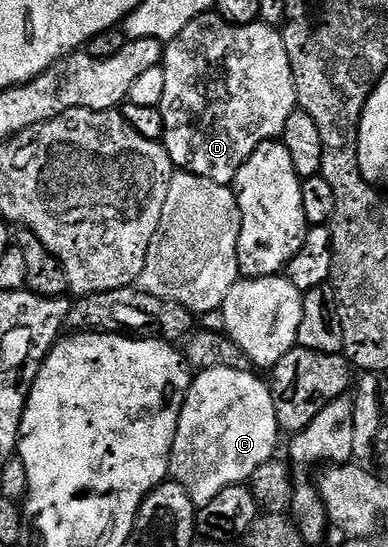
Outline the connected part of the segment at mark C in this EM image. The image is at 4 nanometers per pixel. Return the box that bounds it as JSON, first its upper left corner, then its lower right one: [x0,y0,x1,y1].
[170,368,282,508]

